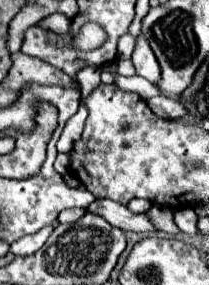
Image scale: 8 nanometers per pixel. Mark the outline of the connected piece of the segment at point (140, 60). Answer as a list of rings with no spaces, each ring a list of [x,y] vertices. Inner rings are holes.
[[[143,37],[137,39],[137,45],[135,45],[131,61],[133,61],[135,69],[137,69],[137,75],[149,79],[151,83],[159,83],[159,77],[161,77],[159,63],[157,63],[157,59],[155,59],[149,43]]]

